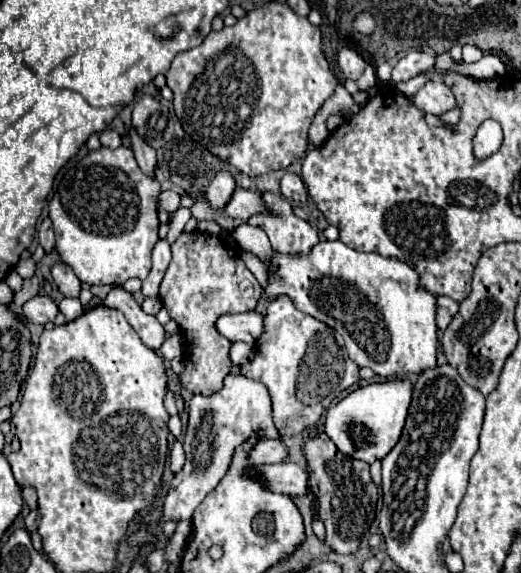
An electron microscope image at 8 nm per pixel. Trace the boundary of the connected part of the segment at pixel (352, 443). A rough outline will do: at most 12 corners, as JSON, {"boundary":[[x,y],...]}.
{"boundary":[[408,379],[358,387],[328,409],[326,435],[368,465],[398,443]]}

